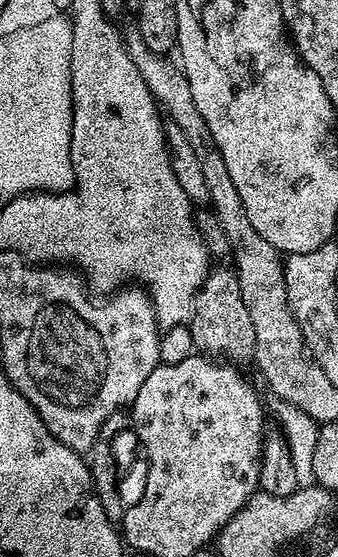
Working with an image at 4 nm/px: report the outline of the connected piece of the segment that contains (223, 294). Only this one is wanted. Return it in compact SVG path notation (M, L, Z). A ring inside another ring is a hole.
M224 263L209 268L202 287L196 292L192 320L187 327L192 333L195 348L201 354L224 363L252 361L254 355L254 323L246 312L246 303L242 303L242 291L238 287L235 268ZM228 268L228 269L227 269Z

